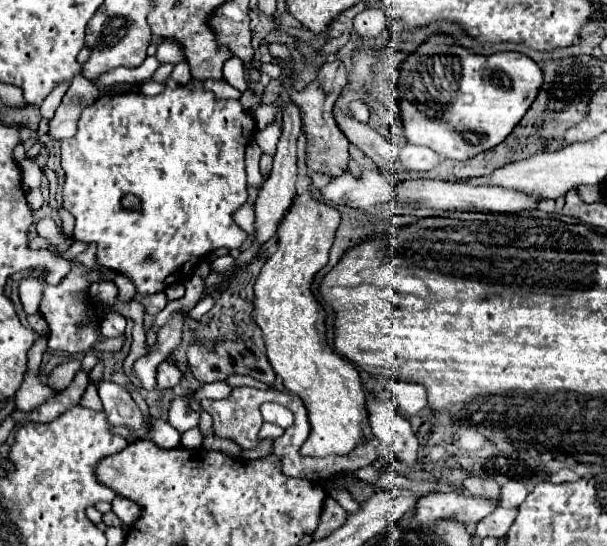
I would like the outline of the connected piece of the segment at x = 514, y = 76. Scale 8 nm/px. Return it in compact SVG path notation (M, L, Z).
M434 35L422 43L416 53L408 55L402 67L400 93L404 93L404 99L400 101L400 109L404 119L404 133L410 143L430 147L444 159L466 161L500 145L512 133L512 129L530 109L542 83L542 69L522 53L494 53L490 57L472 55L468 49L456 45L456 39L448 35Z

